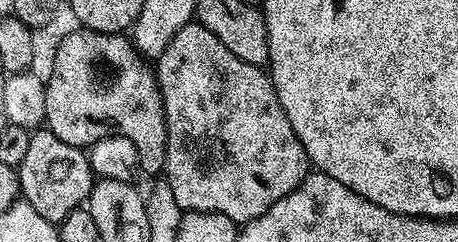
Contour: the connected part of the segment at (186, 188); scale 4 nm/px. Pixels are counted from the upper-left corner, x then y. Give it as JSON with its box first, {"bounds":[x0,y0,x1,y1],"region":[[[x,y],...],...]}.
{"bounds":[154,22,310,226],"region":[[[199,22],[188,23],[173,36],[173,40],[166,46],[159,59],[155,61],[154,71],[156,81],[160,86],[160,93],[164,99],[164,117],[168,127],[168,145],[166,146],[167,158],[164,159],[164,172],[170,190],[174,190],[174,202],[178,202],[181,210],[190,212],[221,212],[226,218],[236,221],[243,226],[248,221],[266,214],[274,202],[286,198],[295,188],[299,188],[305,176],[310,171],[310,161],[298,134],[294,134],[294,126],[290,126],[290,118],[286,118],[286,110],[282,110],[282,102],[278,102],[276,88],[272,85],[271,75],[261,65],[242,62],[238,54],[230,54],[222,42],[204,24]]]}

